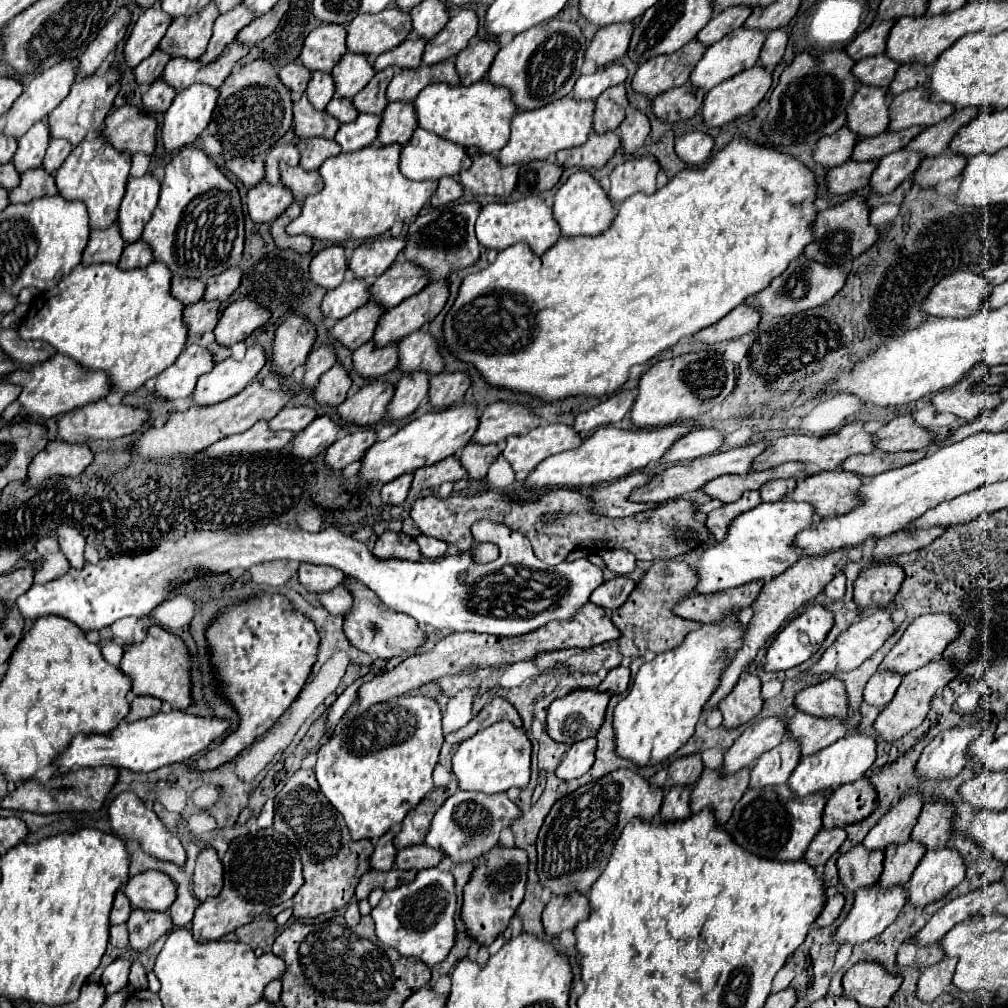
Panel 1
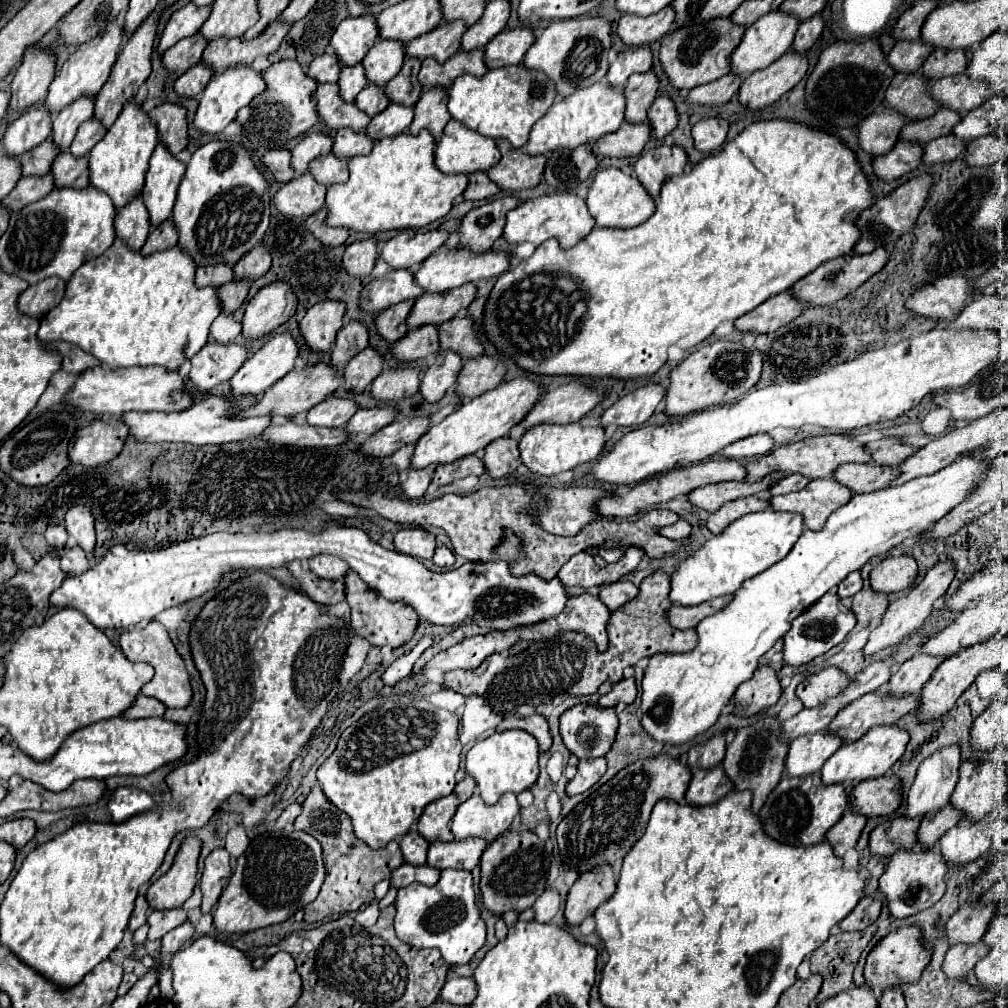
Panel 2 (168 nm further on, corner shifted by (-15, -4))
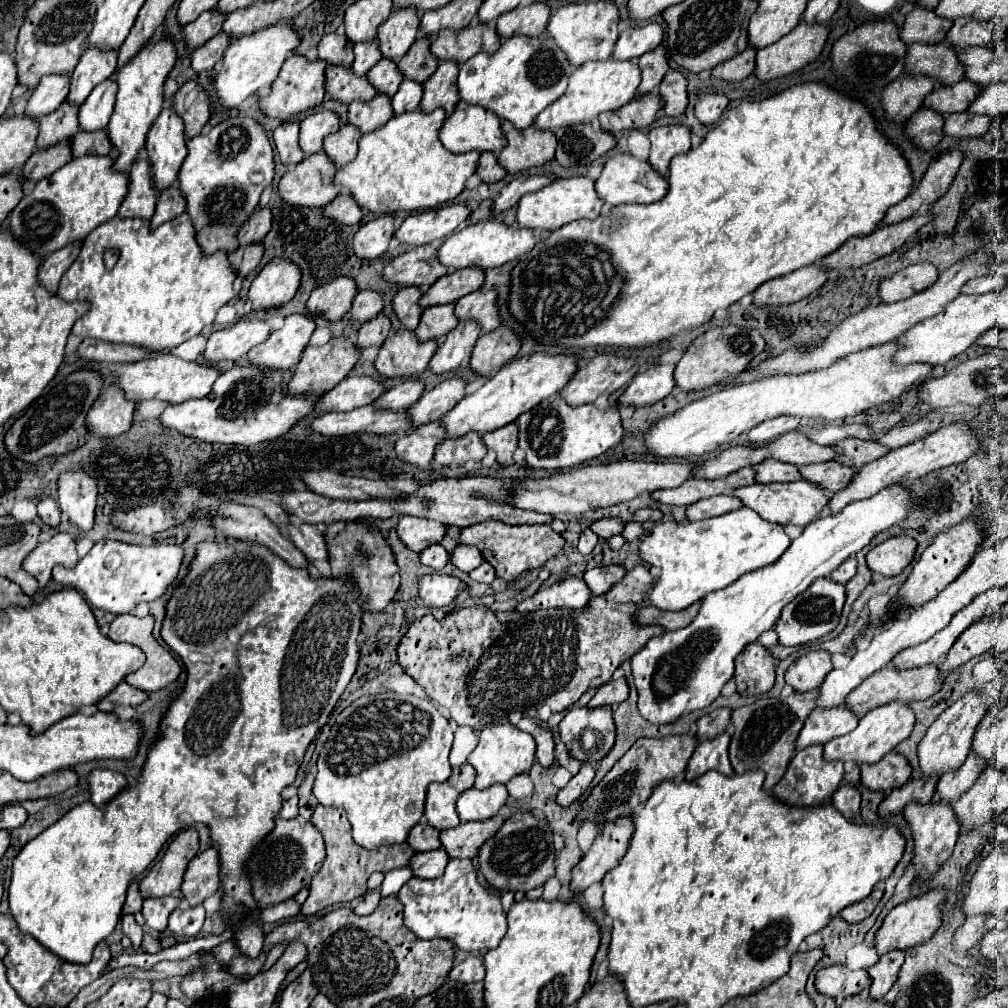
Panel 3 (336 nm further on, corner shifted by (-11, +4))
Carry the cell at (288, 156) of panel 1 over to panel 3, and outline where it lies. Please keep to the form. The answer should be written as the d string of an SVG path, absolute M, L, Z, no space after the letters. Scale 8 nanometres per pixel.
M323 110L307 116L301 122L299 130L299 148L305 152L305 156L321 152L321 140L333 132L337 132L341 126L339 116L335 112Z

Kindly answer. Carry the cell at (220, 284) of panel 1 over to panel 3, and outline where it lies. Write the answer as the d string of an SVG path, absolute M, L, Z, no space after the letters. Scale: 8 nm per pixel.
M261 208L259 212L255 212L255 216L251 216L249 224L239 230L239 234L237 234L239 248L263 242L263 238L269 232L269 228L271 228L271 210L269 208Z

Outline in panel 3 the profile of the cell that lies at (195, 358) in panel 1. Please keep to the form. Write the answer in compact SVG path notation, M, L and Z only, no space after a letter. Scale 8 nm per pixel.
M237 320L233 326L217 330L209 336L203 358L211 364L237 360L253 346L269 336L269 326L263 320Z

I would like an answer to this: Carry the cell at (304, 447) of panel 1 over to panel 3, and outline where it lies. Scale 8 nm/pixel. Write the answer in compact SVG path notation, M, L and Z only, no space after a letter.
M405 380L401 382L399 386L383 392L377 400L375 400L375 408L377 410L391 410L391 412L397 412L397 410L407 410L413 402L419 400L419 396L423 394L423 384L419 380Z

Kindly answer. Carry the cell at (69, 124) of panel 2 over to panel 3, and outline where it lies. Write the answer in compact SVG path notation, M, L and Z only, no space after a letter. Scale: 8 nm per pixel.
M89 48L75 66L71 74L71 88L67 94L67 104L81 106L91 90L107 80L117 66L117 52L99 52L95 48Z

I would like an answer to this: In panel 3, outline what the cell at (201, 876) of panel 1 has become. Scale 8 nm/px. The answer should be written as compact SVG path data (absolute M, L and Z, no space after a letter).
M211 846L189 862L189 868L185 872L185 880L181 886L185 900L191 906L203 904L205 898L209 898L211 894L217 892L219 874L221 874L219 850L215 846Z

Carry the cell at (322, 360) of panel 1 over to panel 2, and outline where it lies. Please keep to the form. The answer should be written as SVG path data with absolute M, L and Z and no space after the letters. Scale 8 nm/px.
M351 320L337 334L337 340L331 352L331 366L333 368L345 366L357 352L367 348L367 344L369 344L369 326L361 320Z

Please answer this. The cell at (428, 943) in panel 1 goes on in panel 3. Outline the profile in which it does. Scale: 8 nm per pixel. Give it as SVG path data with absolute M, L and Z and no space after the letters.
M449 860L445 874L433 880L411 878L403 884L397 896L405 906L405 926L417 938L447 938L457 946L457 950L475 952L481 948L495 948L507 932L507 918L501 910L501 900L477 882L471 860Z

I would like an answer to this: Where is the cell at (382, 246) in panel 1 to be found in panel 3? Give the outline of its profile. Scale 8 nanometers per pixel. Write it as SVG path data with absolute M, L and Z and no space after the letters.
M461 204L441 206L435 210L427 210L421 214L413 214L403 220L403 224L395 230L395 238L407 246L423 246L435 240L443 240L455 232L455 228L463 226L469 216L469 208Z

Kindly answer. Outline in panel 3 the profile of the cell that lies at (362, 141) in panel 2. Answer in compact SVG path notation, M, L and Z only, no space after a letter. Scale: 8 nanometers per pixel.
M375 96L375 100L371 100L371 104L349 104L349 112L347 112L347 124L355 126L361 134L373 132L377 128L381 128L383 122L387 122L391 118L391 100L383 98L383 96Z

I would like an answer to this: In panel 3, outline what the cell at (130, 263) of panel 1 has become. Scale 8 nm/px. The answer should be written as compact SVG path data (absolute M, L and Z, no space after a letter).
M173 184L171 188L167 188L167 190L163 190L159 194L157 210L155 210L153 218L151 218L151 228L157 228L157 226L177 218L183 212L185 212L185 200L183 200L179 188Z

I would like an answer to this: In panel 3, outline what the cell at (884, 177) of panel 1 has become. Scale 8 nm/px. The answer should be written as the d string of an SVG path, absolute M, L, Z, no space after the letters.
M967 112L951 114L945 118L943 134L951 138L971 138L971 136L983 136L989 128L989 124L995 120L987 120L987 116L967 116Z

